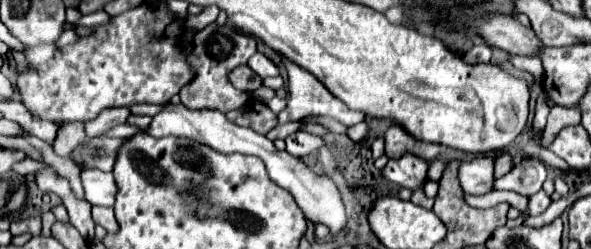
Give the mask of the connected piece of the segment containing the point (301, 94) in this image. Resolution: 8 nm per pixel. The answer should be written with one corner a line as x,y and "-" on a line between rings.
282,59
282,65
288,71
288,105
278,115
278,123
285,124
288,121
300,121
304,117
334,117
344,125
356,125
364,121
364,113
356,113
348,109
340,99
332,97
312,73
300,69
296,63

